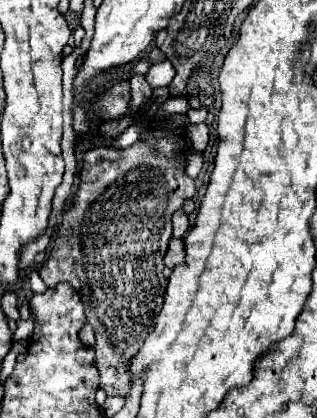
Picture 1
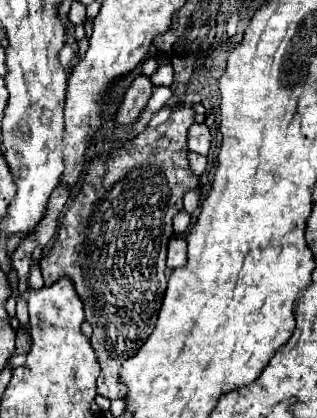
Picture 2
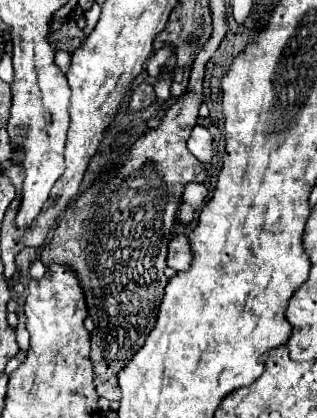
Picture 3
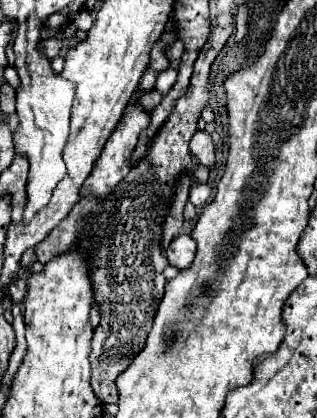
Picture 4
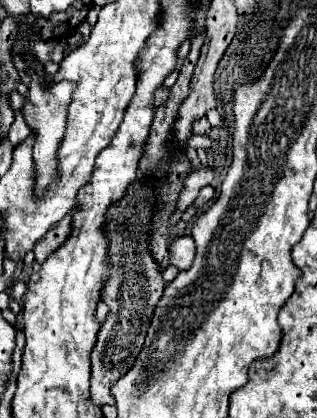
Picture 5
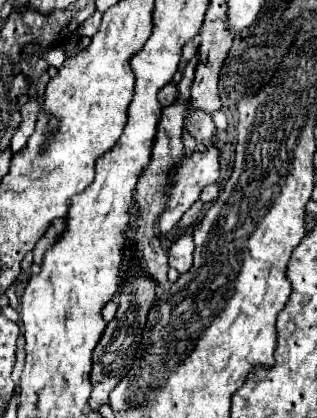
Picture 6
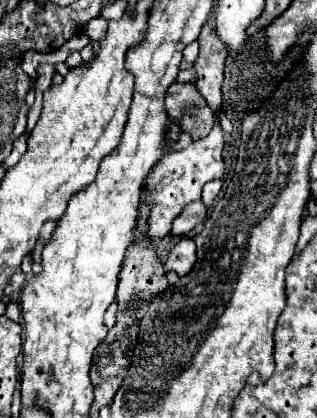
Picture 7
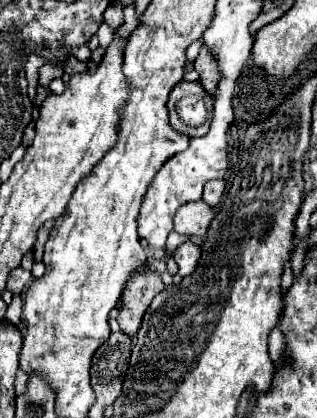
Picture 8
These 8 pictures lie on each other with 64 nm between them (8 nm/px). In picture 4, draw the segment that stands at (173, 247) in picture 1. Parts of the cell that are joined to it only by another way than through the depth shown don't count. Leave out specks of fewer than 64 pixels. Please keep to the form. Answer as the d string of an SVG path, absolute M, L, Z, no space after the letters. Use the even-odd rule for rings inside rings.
M186 234L174 238L172 244L166 250L170 266L174 266L178 270L188 268L192 264L192 260L194 260L194 254L196 254L196 242Z

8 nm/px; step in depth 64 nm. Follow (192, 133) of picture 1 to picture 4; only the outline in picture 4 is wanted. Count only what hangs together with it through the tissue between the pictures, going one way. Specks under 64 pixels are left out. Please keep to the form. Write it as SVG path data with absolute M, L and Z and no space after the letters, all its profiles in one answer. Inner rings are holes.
M198 130L193 135L189 148L202 165L210 167L214 164L214 146L212 146L212 138L206 130Z

